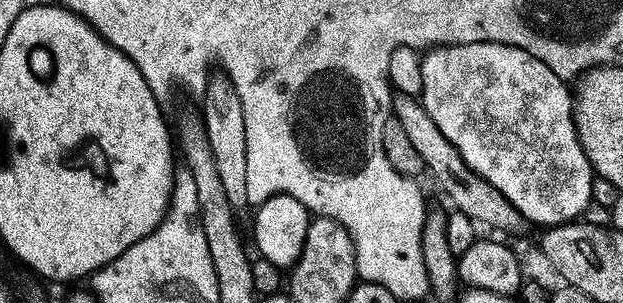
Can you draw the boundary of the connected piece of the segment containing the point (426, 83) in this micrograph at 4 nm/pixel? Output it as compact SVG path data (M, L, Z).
M501 43L437 45L426 50L422 54L422 59L421 81L423 91L421 100L425 111L429 111L433 123L437 123L437 127L441 127L441 135L445 135L445 139L449 139L449 143L453 143L453 147L457 147L461 159L465 159L467 166L481 179L489 182L497 191L501 191L501 195L505 195L505 199L509 199L509 203L513 203L513 207L517 207L517 211L523 216L524 222L531 224L532 221L533 224L539 225L538 227L566 225L569 221L582 218L586 214L583 212L589 207L592 208L591 183L593 170L579 142L577 127L575 126L573 93L564 78L553 75L553 71L549 71L549 67L545 67L545 63L541 63L541 59L533 59L533 55L529 55L529 51L521 51L519 47L509 47Z

